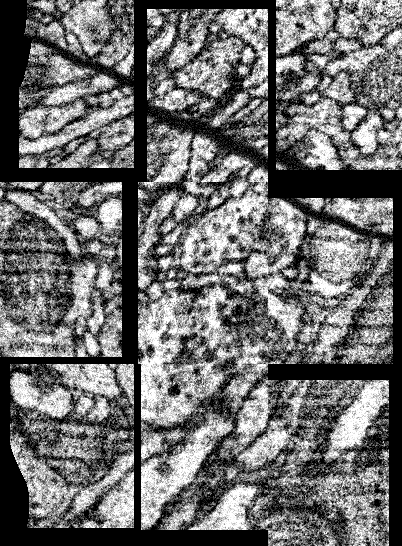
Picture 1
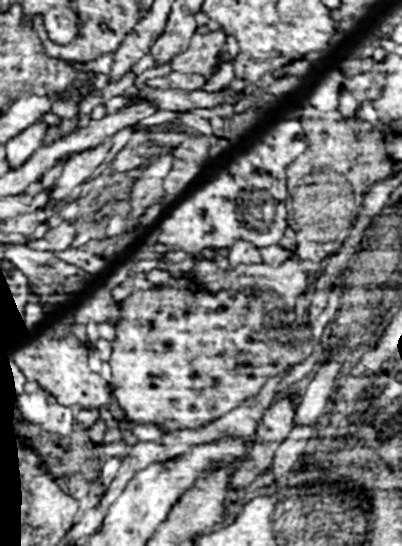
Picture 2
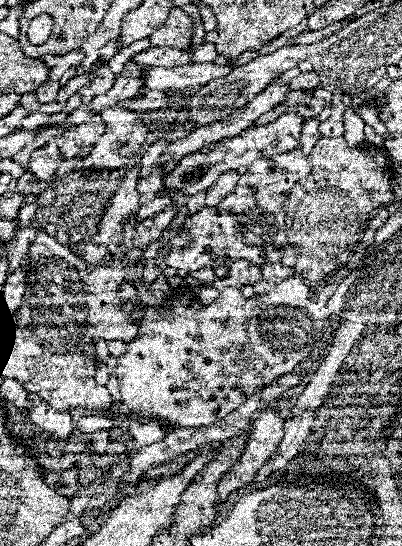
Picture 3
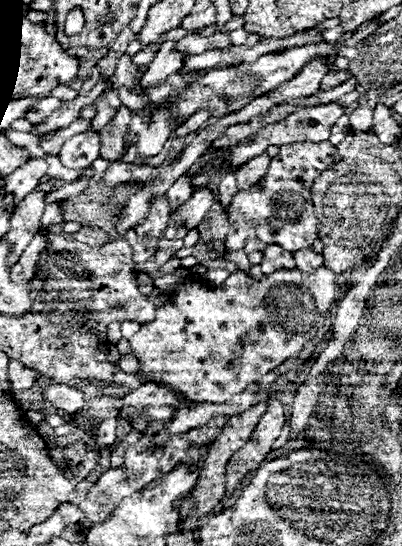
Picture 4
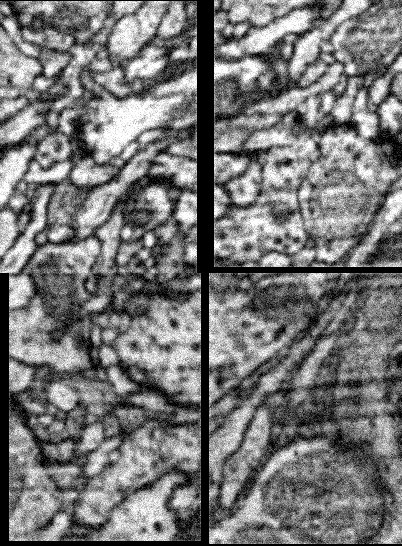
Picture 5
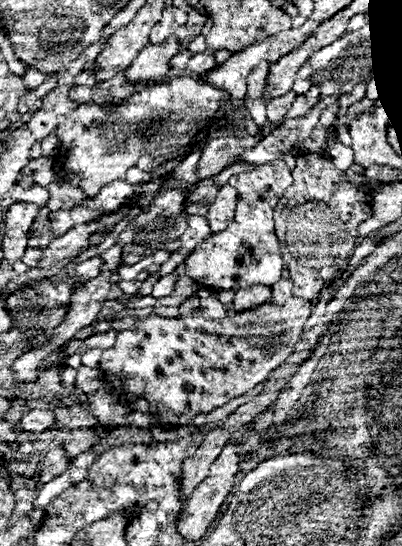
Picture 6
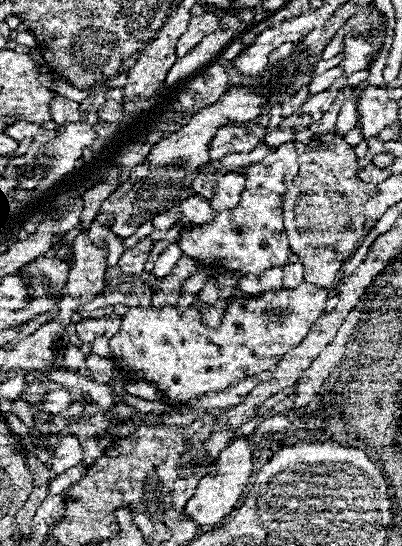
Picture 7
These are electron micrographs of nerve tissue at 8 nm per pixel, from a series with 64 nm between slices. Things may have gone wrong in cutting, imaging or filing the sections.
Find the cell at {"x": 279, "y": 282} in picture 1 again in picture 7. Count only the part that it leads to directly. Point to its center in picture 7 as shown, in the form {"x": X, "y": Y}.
{"x": 294, "y": 274}

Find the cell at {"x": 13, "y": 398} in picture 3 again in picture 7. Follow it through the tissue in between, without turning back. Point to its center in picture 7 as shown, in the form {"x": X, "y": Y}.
{"x": 11, "y": 390}

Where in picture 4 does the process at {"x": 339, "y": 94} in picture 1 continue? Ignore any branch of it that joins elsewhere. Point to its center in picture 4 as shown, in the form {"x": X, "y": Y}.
{"x": 338, "y": 77}

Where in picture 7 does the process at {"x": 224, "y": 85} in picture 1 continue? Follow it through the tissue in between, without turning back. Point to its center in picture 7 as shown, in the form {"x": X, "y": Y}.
{"x": 199, "y": 27}

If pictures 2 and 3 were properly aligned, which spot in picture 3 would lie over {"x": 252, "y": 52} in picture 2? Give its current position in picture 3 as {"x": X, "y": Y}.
{"x": 234, "y": 34}

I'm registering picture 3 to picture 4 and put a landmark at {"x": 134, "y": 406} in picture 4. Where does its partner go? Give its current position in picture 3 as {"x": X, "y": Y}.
{"x": 123, "y": 427}

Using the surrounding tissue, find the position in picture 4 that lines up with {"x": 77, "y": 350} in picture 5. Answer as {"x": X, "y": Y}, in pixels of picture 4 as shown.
{"x": 91, "y": 351}

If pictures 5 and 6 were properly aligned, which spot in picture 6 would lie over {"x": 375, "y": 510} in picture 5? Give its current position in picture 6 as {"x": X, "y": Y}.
{"x": 346, "y": 521}

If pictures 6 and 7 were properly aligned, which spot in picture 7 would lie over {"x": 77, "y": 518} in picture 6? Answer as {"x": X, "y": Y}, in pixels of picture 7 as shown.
{"x": 95, "y": 503}

